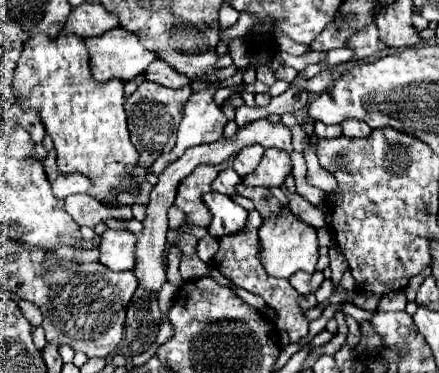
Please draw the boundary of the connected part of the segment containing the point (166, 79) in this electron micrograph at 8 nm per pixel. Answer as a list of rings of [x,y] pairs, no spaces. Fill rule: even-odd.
[[[155,60],[147,72],[145,72],[145,78],[147,80],[153,80],[161,86],[167,86],[167,88],[183,88],[189,84],[187,76],[175,72],[175,68],[171,68],[165,60]]]

